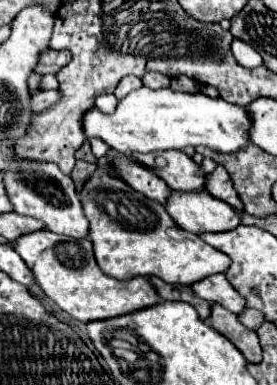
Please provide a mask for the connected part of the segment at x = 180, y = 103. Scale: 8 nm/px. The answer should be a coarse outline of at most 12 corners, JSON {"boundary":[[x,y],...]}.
{"boundary":[[141,87],[87,137],[119,153],[251,145],[245,107],[201,91]]}

